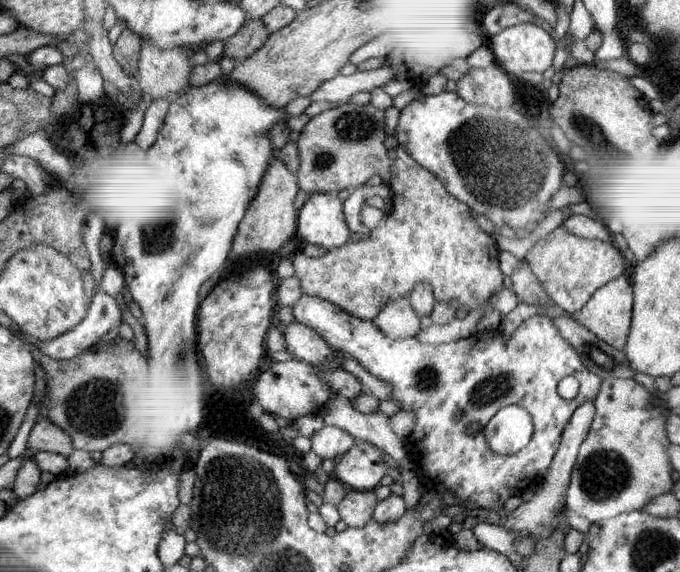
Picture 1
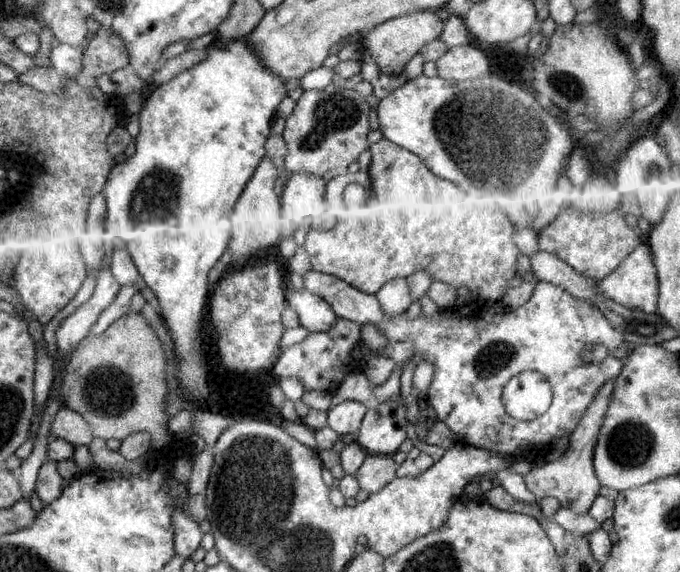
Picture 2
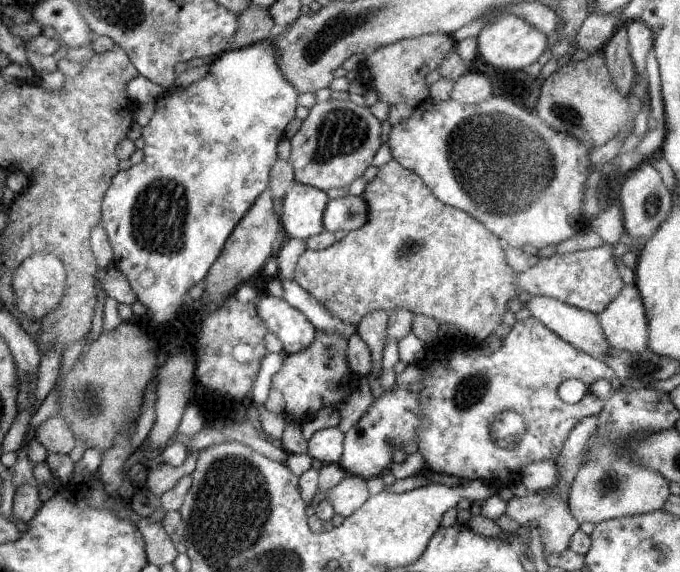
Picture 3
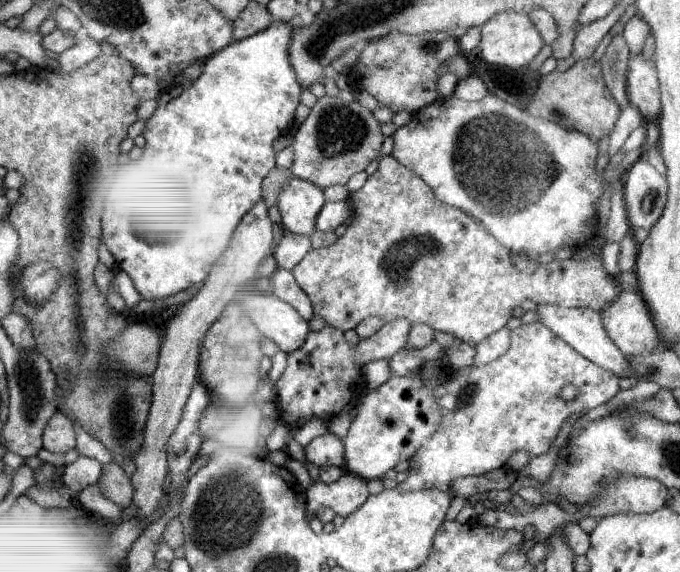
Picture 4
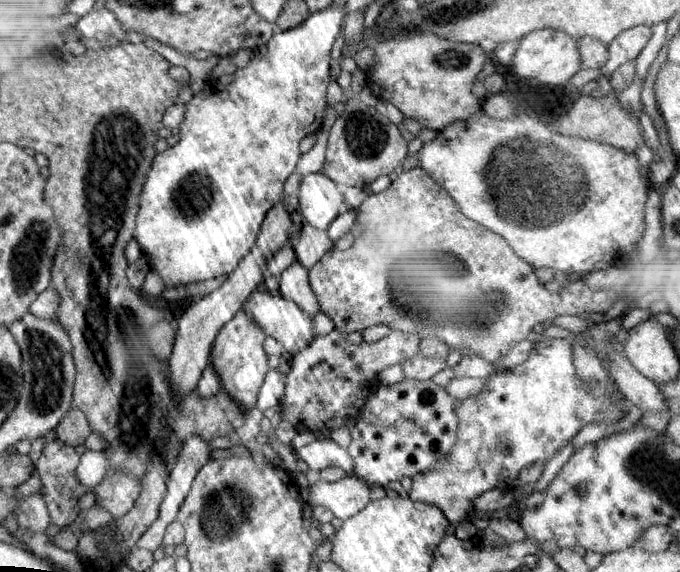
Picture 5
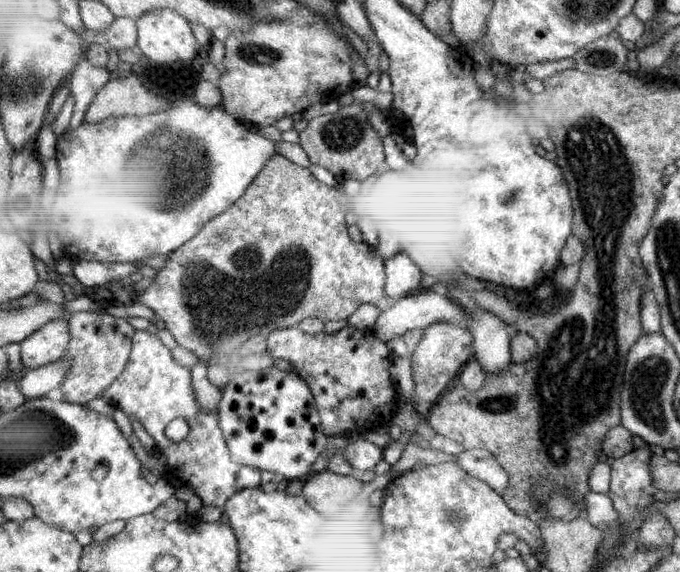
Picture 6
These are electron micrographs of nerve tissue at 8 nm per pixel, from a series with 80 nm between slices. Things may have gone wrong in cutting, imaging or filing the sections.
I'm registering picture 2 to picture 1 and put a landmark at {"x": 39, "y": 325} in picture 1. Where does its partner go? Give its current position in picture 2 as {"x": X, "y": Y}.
{"x": 42, "y": 305}

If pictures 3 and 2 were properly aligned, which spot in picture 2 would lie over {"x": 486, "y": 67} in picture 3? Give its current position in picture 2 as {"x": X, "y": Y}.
{"x": 475, "y": 40}

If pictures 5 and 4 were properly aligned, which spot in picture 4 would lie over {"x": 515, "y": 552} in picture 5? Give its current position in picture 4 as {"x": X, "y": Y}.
{"x": 514, "y": 528}

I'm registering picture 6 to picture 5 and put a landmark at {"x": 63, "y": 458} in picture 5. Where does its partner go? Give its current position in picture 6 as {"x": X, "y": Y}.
{"x": 629, "y": 465}

